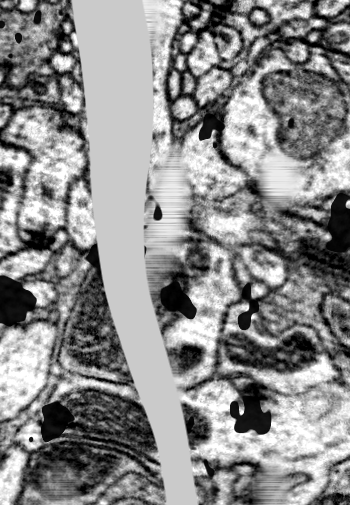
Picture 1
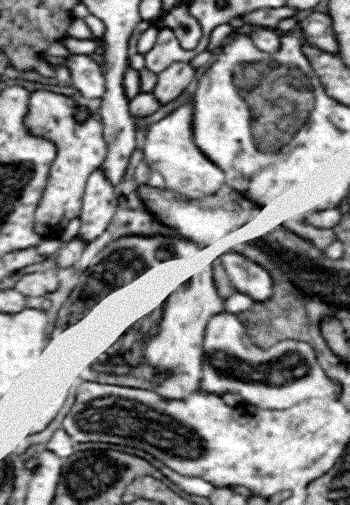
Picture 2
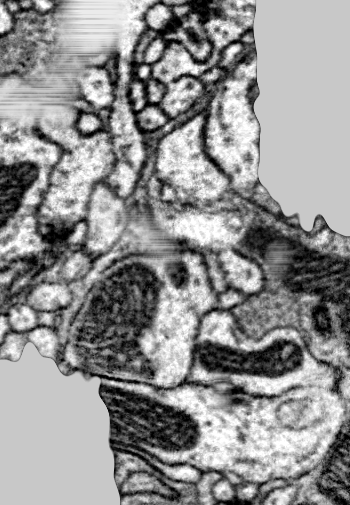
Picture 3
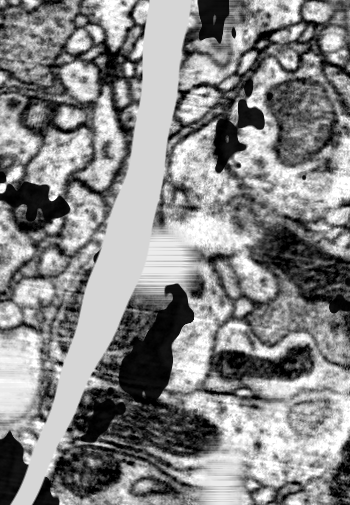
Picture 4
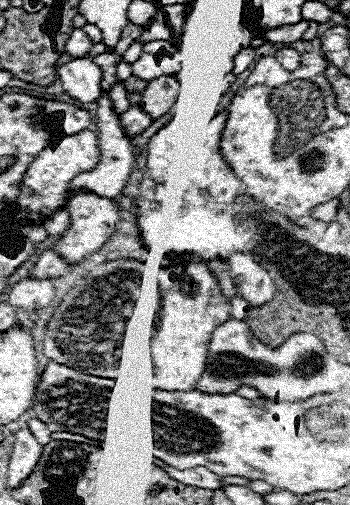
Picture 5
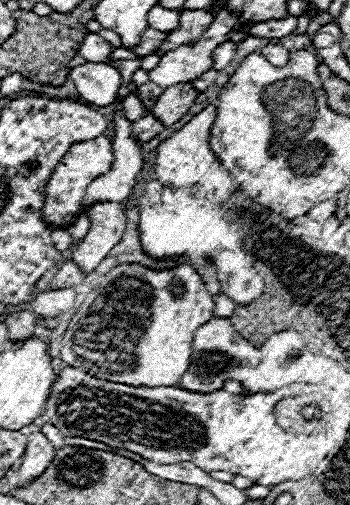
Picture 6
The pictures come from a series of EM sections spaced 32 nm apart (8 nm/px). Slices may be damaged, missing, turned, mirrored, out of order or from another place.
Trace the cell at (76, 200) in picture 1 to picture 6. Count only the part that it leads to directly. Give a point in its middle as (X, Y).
(108, 220)

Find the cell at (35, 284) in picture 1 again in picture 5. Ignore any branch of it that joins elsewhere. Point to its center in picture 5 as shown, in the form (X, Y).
(28, 293)

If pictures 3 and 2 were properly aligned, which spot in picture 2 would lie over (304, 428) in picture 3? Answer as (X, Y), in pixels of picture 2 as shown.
(313, 438)

